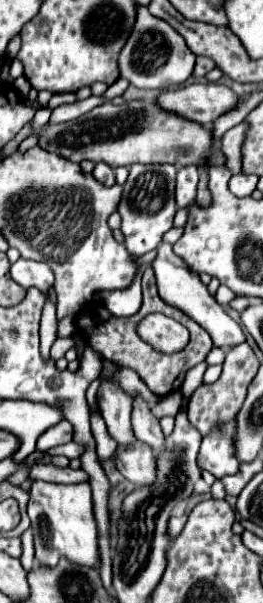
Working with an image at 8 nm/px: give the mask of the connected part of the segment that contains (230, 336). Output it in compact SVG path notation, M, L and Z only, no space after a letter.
M160 243L158 257L154 259L152 269L156 273L160 297L168 305L174 305L176 309L182 309L184 315L192 317L192 321L196 321L200 327L204 327L208 331L208 335L212 337L212 341L214 341L216 347L230 349L230 347L240 345L244 341L244 333L242 333L240 325L236 321L232 321L230 315L218 305L218 301L210 295L208 287L200 281L200 277L196 273L192 273L192 269L188 269L188 265L184 265L184 259L176 257L176 253L172 251L172 245Z

